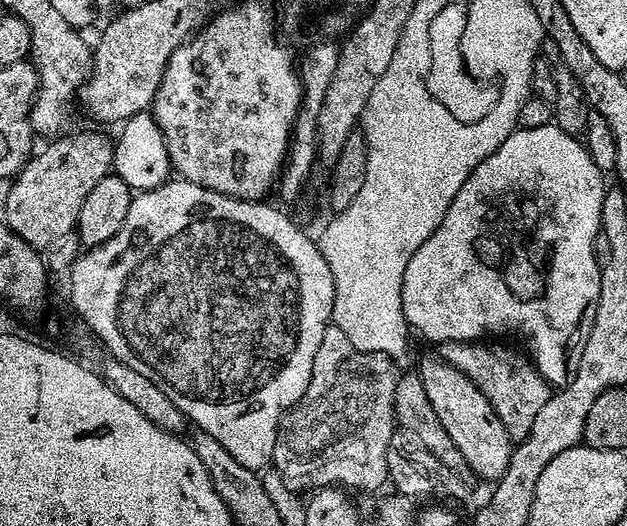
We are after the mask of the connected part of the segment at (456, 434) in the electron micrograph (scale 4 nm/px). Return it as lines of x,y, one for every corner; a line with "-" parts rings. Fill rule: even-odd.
438,354
421,358
418,375
424,387
423,399
434,406
438,422
442,422
454,446
458,446
458,454
466,458
466,466
470,466
473,477
481,476
489,482
499,480
510,462
514,441
508,436
502,419
495,413
486,395
474,386
474,382
470,382
470,378
466,378
466,374
462,374
462,370
450,366

